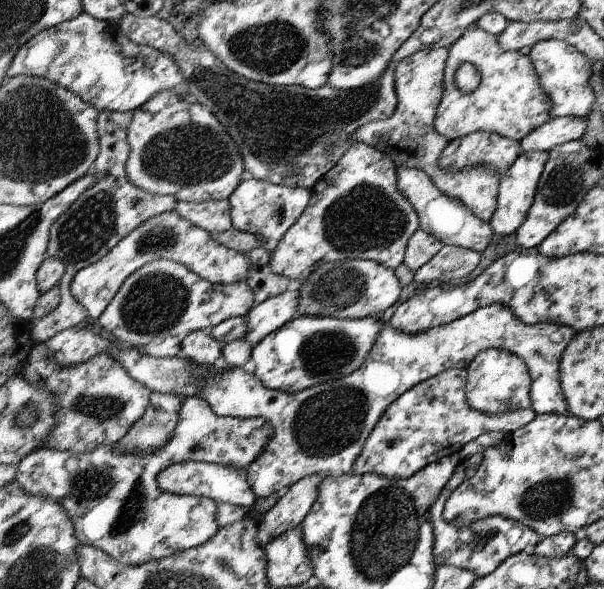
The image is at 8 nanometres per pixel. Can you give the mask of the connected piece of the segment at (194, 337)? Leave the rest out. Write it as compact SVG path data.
M208 330L195 331L181 340L181 355L197 364L210 366L223 354L225 345L213 338Z

